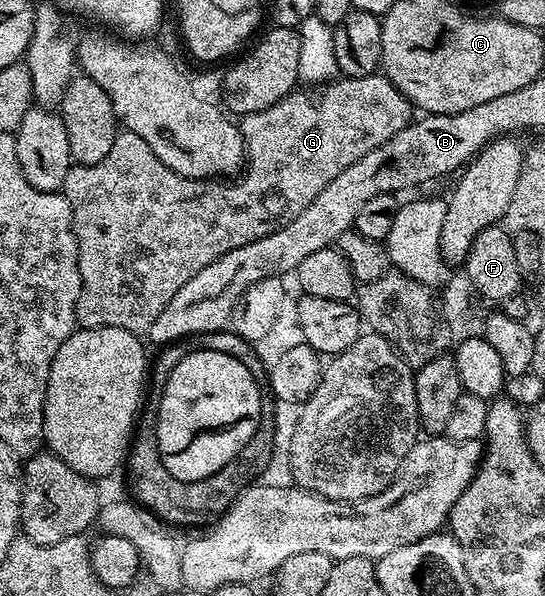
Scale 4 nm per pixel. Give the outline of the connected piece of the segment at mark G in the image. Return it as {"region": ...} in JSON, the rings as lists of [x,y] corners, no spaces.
{"region":[[[381,73],[338,77],[315,91],[318,91],[315,95],[305,95],[302,89],[295,89],[276,101],[276,105],[268,105],[268,109],[241,116],[246,161],[244,170],[234,181],[238,183],[180,177],[180,173],[168,169],[168,165],[148,149],[141,137],[125,129],[119,130],[104,161],[96,161],[96,165],[72,165],[61,190],[70,202],[78,242],[80,297],[74,310],[77,326],[149,332],[152,321],[160,317],[160,309],[164,309],[164,305],[176,297],[180,285],[192,281],[204,265],[212,265],[212,261],[224,257],[224,253],[288,225],[288,221],[312,205],[312,197],[316,197],[332,177],[344,173],[352,161],[360,161],[360,157],[384,145],[384,141],[412,122],[412,104],[392,85],[390,78]]]}

